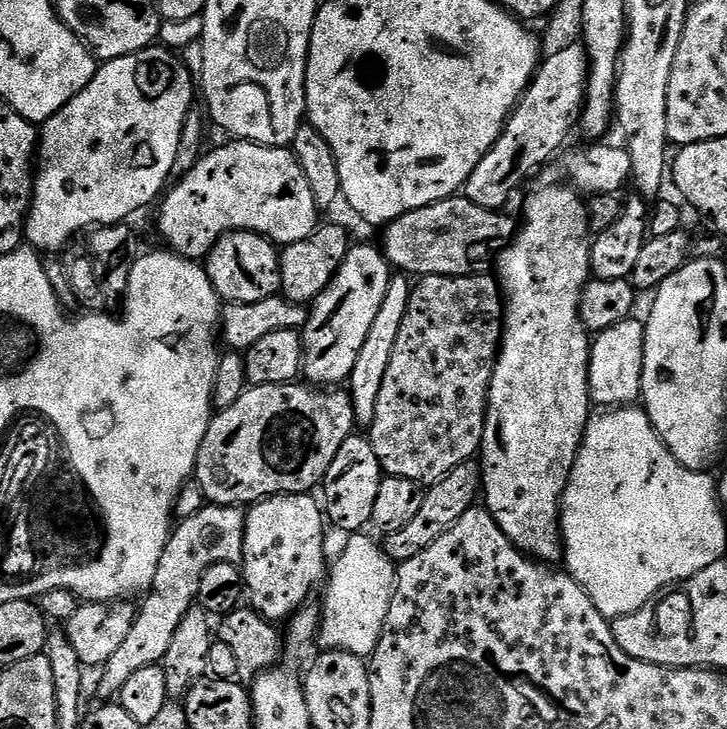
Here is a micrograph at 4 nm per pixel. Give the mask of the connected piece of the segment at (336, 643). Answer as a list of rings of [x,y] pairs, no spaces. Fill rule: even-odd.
[[[364,534],[349,535],[336,565],[333,568],[331,565],[326,580],[328,589],[324,592],[324,604],[320,608],[318,644],[324,650],[368,658],[378,646],[378,638],[384,629],[392,590],[396,587],[397,565],[377,541],[375,544],[366,537]]]

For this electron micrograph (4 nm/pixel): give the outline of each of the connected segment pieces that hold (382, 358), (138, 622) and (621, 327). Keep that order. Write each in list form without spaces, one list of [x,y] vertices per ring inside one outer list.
[[[393,275],[386,290],[386,298],[382,298],[378,316],[374,318],[374,324],[370,326],[370,332],[366,334],[366,342],[362,342],[362,350],[358,350],[358,362],[354,362],[354,370],[346,381],[346,391],[352,398],[356,423],[364,430],[371,428],[374,422],[374,410],[378,410],[378,390],[382,388],[382,378],[386,376],[390,354],[394,354],[394,341],[398,339],[402,318],[406,318],[406,306],[412,296],[412,288],[408,280],[407,275]]]
[[[208,504],[198,510],[198,514],[180,520],[173,527],[162,550],[162,558],[154,570],[154,582],[132,617],[130,634],[126,634],[122,646],[118,646],[118,650],[114,650],[114,654],[110,654],[110,658],[102,665],[101,672],[104,673],[96,688],[101,701],[108,702],[119,697],[122,686],[126,686],[126,681],[137,670],[142,670],[142,666],[161,663],[178,624],[194,605],[202,574],[206,574],[210,566],[218,562],[240,564],[243,561],[245,515],[245,509],[235,504]]]
[[[629,318],[595,335],[588,360],[589,397],[604,408],[628,406],[640,397],[641,371],[644,369],[644,325]]]

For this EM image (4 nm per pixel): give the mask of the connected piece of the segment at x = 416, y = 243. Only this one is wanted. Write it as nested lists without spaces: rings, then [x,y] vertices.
[[[457,194],[413,212],[402,214],[383,229],[382,251],[393,269],[425,276],[475,276],[493,263],[502,249],[512,243],[517,221],[491,212]]]

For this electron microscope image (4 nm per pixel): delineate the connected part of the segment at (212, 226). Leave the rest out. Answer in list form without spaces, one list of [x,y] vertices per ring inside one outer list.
[[[228,143],[232,144],[224,144],[213,152],[205,151],[197,164],[163,193],[159,201],[160,232],[168,243],[165,245],[178,256],[200,262],[207,257],[220,236],[233,230],[257,232],[277,246],[308,239],[318,227],[318,209],[314,190],[310,190],[310,182],[306,182],[306,174],[302,174],[302,166],[294,153],[288,148],[267,148],[265,144]]]

